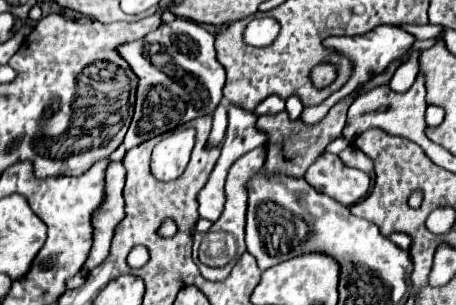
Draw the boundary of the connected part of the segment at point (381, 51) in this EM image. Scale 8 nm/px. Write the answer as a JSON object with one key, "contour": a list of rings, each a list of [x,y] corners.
{"contour":[[[375,26],[375,30],[369,30],[367,34],[361,34],[361,36],[327,38],[325,46],[335,48],[335,50],[339,50],[341,54],[345,54],[345,56],[349,56],[349,58],[353,60],[353,64],[355,64],[355,68],[353,68],[353,76],[351,76],[351,80],[349,80],[341,90],[333,92],[327,100],[323,100],[323,102],[317,104],[317,106],[309,106],[309,108],[305,108],[303,114],[301,114],[301,120],[303,120],[305,124],[317,124],[317,122],[321,122],[321,118],[325,118],[325,114],[329,112],[329,108],[331,108],[333,104],[337,104],[339,100],[343,100],[343,98],[345,98],[347,94],[351,94],[357,86],[369,82],[369,80],[373,78],[373,74],[381,74],[381,72],[385,72],[387,66],[389,66],[391,62],[401,60],[401,58],[409,52],[409,48],[413,46],[413,42],[415,42],[415,36],[413,36],[413,34],[407,34],[407,32],[405,32],[403,28],[399,28],[399,26]]]}

